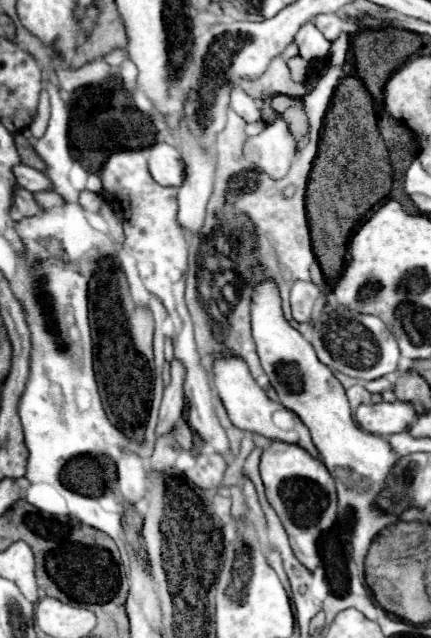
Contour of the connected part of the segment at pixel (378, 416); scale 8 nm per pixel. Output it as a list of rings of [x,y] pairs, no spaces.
[[[380,402],[362,404],[356,410],[356,422],[362,430],[378,436],[388,436],[402,432],[410,422],[414,422],[414,408],[408,402]]]

